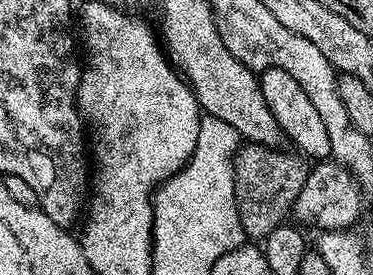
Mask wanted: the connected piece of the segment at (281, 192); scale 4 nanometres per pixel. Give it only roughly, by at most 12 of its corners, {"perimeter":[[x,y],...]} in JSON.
{"perimeter":[[245,143],[233,159],[245,236],[290,216],[310,162]]}

